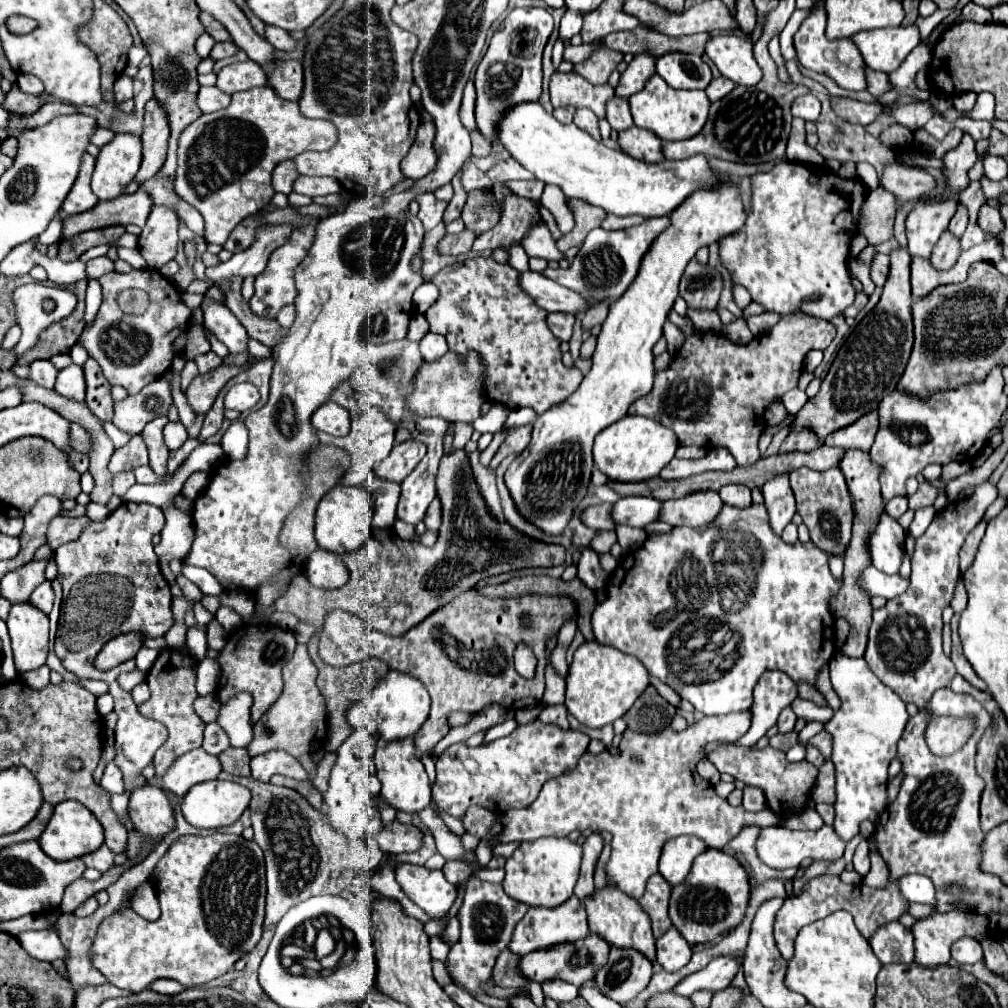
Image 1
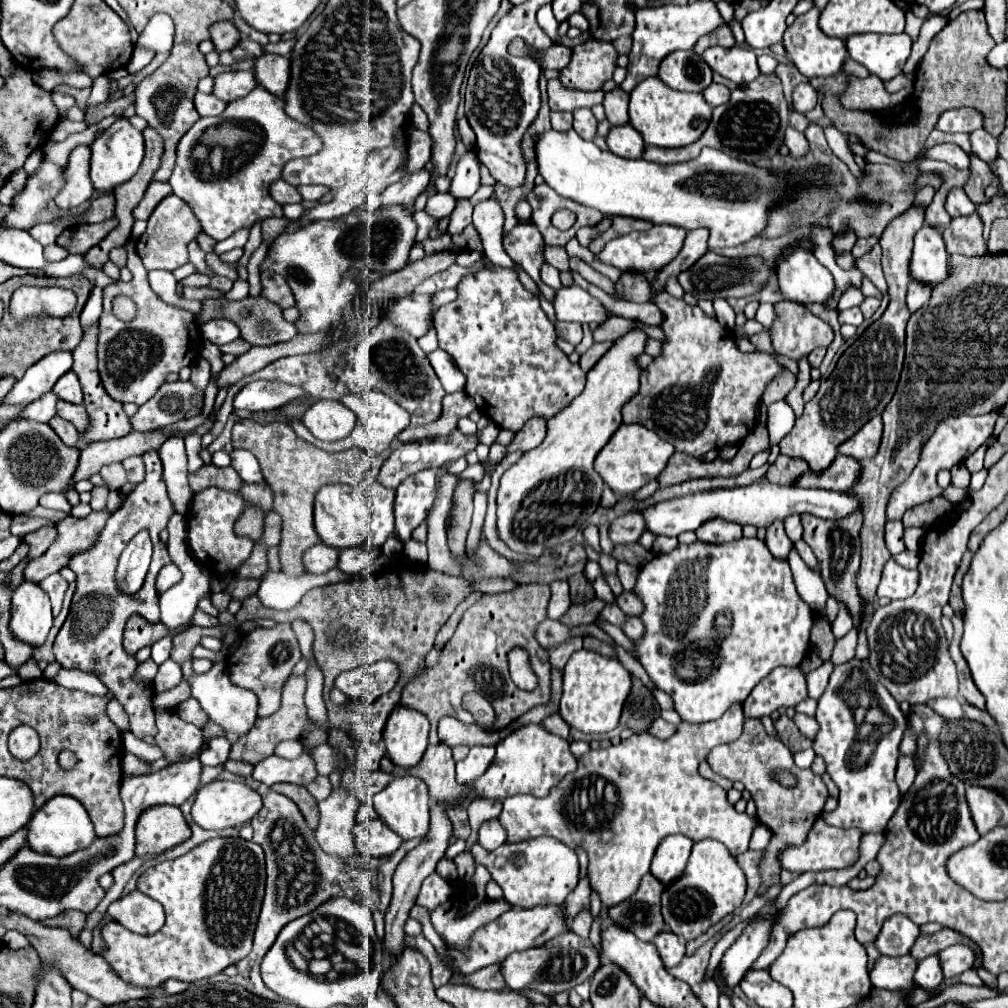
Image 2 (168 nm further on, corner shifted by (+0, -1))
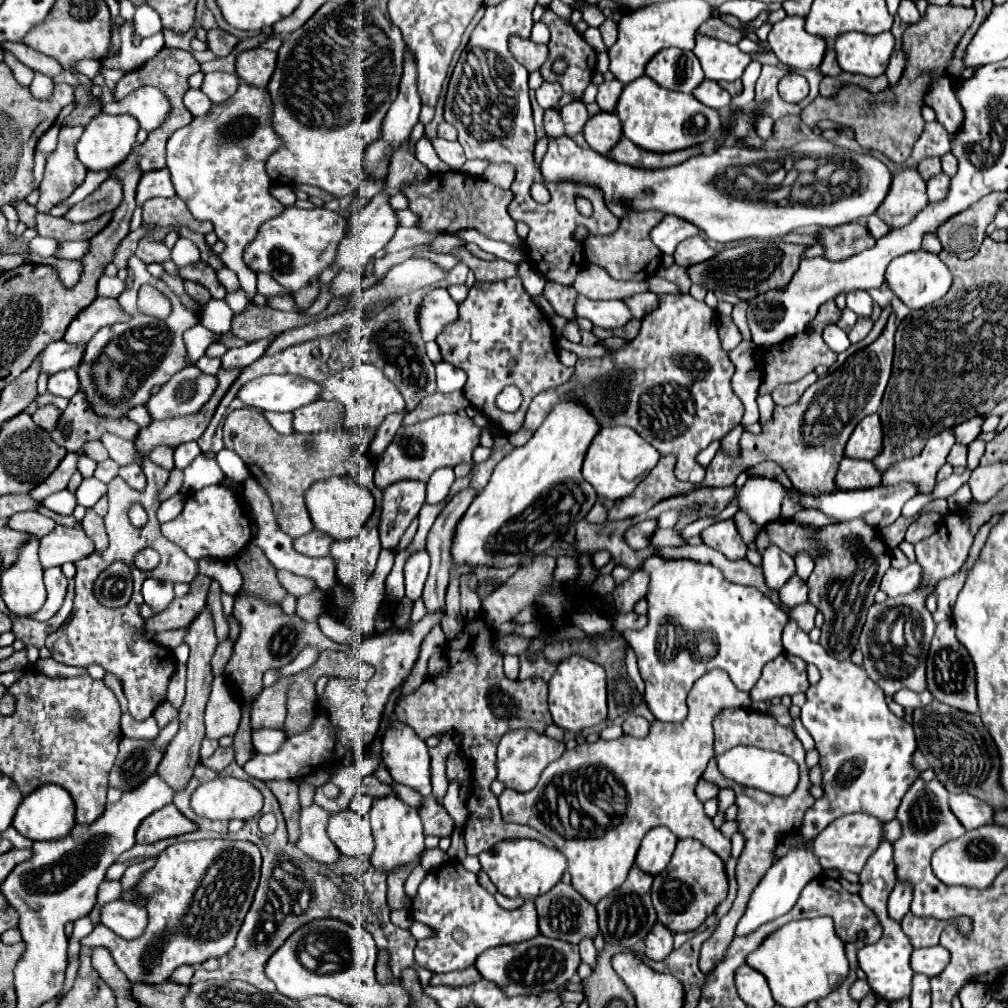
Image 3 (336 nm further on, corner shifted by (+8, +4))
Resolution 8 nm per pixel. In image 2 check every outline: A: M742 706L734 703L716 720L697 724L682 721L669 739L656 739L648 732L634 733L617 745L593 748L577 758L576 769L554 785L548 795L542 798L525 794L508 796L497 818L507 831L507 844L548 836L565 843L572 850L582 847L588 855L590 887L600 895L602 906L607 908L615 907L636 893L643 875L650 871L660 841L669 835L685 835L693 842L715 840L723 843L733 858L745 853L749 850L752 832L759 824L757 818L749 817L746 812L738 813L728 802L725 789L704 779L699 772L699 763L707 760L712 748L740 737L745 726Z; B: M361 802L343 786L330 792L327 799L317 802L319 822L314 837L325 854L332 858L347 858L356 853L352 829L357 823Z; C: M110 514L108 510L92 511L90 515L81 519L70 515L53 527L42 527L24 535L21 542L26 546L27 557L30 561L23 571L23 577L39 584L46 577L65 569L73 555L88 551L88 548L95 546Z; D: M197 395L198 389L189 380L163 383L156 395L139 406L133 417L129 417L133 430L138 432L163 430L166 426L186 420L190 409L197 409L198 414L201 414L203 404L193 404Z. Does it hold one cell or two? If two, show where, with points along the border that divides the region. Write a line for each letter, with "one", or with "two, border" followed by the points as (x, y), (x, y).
A: one
B: one
C: two, border (55, 526), (56, 534), (49, 546), (39, 556), (30, 560)
D: one

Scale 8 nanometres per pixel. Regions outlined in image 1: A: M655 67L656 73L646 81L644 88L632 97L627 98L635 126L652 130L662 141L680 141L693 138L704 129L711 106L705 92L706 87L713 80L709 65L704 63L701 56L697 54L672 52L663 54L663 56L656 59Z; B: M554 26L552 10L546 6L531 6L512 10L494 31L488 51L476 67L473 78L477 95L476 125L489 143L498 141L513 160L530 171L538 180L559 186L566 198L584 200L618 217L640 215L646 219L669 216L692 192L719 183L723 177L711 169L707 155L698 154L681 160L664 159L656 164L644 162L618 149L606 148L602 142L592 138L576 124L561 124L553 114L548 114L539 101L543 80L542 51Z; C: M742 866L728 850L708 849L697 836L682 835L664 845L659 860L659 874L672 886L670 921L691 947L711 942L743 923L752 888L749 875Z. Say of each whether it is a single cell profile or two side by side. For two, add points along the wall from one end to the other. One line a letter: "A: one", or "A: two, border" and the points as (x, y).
A: two, border (656, 73), (671, 87), (704, 89)
B: two, border (538, 101), (526, 100), (510, 104), (497, 117), (494, 126), (496, 140)
C: two, border (708, 849), (692, 862), (683, 880), (678, 885), (672, 887)

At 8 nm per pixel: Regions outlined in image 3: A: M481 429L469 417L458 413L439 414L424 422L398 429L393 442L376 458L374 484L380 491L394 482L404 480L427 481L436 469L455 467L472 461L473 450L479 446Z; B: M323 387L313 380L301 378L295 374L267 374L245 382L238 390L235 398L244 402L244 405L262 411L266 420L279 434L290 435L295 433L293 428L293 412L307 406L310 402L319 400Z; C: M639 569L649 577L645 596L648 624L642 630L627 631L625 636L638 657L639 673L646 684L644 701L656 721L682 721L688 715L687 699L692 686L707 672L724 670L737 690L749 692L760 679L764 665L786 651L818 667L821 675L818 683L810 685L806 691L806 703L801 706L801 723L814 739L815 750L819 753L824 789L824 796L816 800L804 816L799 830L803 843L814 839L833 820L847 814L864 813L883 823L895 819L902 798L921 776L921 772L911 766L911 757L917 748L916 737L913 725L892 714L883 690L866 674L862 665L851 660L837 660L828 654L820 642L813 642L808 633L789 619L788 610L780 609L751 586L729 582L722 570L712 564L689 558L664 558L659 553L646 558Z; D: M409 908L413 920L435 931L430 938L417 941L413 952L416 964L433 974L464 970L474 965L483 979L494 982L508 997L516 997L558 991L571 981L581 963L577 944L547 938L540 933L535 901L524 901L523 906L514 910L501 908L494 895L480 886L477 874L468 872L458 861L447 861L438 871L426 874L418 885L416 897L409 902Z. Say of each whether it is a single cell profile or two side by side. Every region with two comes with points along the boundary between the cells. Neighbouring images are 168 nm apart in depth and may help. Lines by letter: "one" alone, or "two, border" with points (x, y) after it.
A: one
B: two, border (263, 412), (270, 410), (289, 411), (292, 413)
C: two, border (789, 619), (781, 633), (784, 650)
D: two, border (541, 933), (515, 943), (488, 947), (475, 959), (474, 964)

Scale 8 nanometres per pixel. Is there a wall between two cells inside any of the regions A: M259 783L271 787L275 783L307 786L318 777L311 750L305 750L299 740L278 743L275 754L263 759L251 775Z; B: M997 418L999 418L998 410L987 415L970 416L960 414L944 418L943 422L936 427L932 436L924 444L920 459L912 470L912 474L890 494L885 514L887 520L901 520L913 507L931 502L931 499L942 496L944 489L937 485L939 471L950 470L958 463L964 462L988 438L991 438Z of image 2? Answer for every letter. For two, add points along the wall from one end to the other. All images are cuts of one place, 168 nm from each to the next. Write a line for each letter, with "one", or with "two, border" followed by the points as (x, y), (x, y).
A: two, border (304, 749), (295, 758), (274, 754)
B: one

